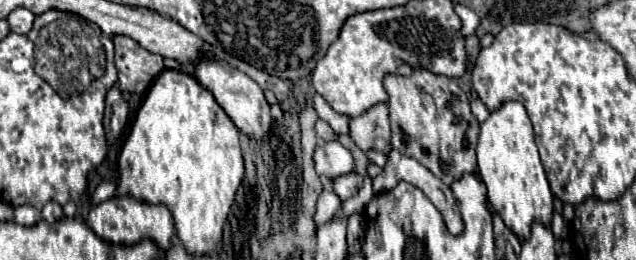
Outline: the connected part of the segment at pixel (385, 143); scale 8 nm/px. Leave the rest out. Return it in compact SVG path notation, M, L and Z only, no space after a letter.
M375 104L365 114L349 120L349 134L353 142L361 150L377 150L387 152L391 148L391 130L389 130L389 116L385 104Z

